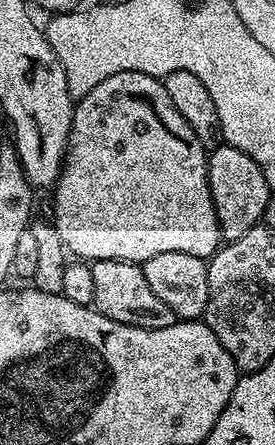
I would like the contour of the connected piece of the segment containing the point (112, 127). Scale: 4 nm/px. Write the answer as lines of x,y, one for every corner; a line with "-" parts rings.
121,71
117,75
109,75
105,83
97,83
89,95
78,98
75,105
75,114
71,120
71,135
67,144
67,155
63,162
63,172
59,174
59,180
54,186
55,193
55,217
53,224
61,235
63,245
68,254
82,259
84,262
93,261
134,261
142,263
153,259
153,255
165,255
165,251
181,251
181,255
193,255
204,259
211,258
219,250
223,241
223,233
219,230
219,219
211,184
207,178
208,150
203,150
195,129
183,118
181,110
175,106
171,93
166,89
164,82
158,77
141,75
137,71

